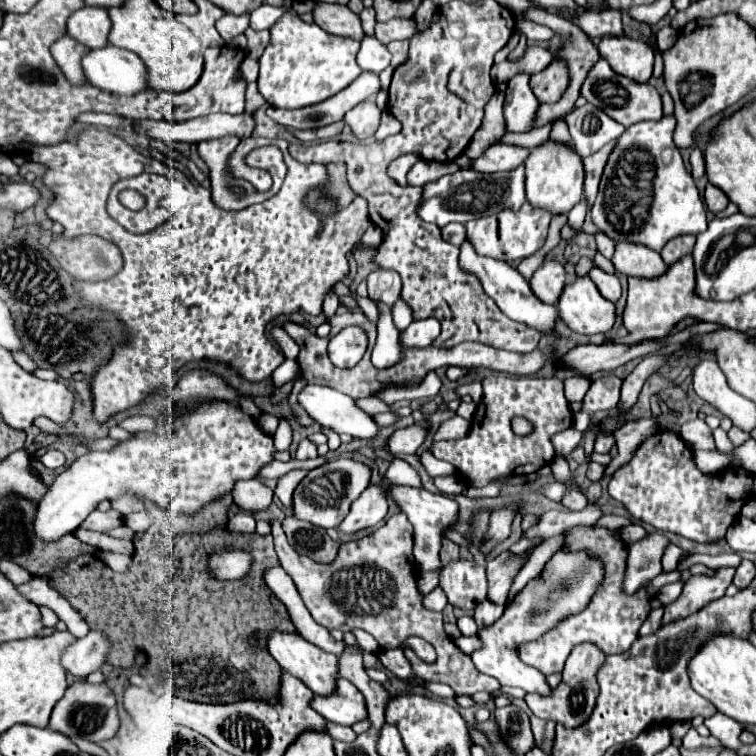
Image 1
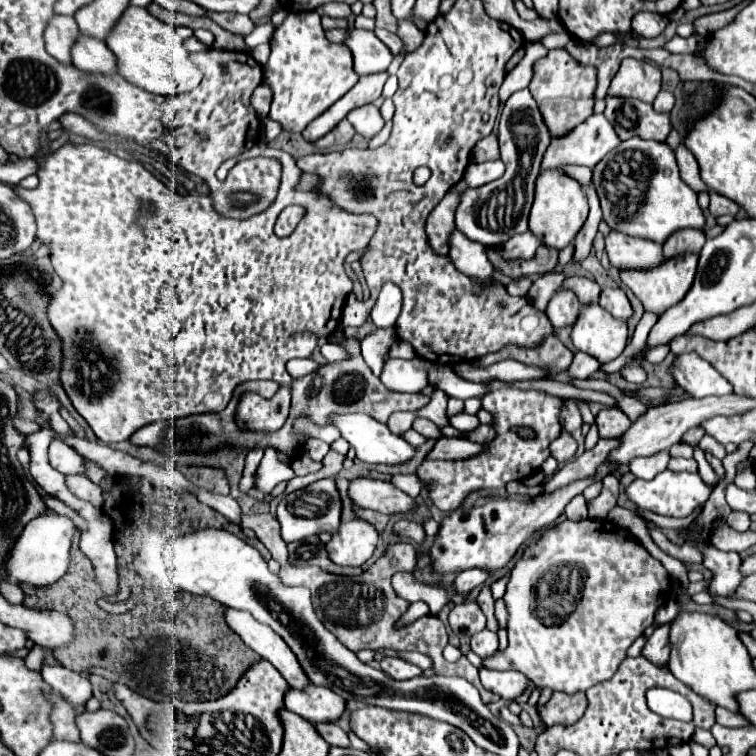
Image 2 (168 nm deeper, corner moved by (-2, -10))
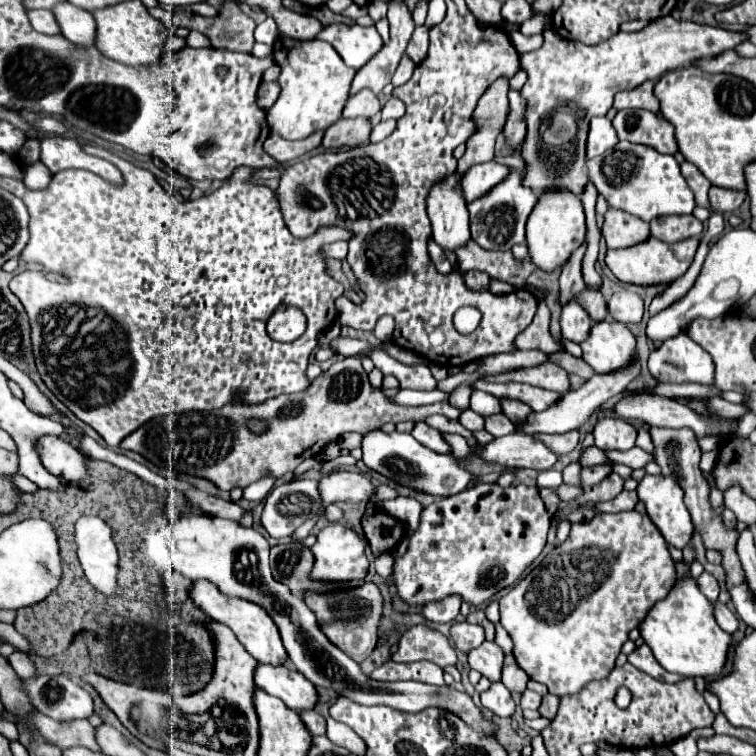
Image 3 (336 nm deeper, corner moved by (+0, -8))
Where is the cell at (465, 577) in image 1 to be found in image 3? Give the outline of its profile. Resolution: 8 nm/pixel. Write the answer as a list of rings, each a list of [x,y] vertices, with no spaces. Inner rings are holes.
[[[455,622],[451,626],[451,638],[453,638],[455,646],[465,654],[471,652],[473,648],[479,648],[483,644],[483,640],[485,640],[483,628],[467,624],[467,622]]]

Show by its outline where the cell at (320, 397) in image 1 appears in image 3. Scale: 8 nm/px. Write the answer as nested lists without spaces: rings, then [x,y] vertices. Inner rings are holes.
[[[373,430],[363,436],[363,462],[367,468],[383,474],[385,478],[393,480],[399,486],[411,488],[421,494],[431,496],[453,496],[467,488],[471,480],[471,472],[463,470],[455,456],[451,454],[437,454],[423,444],[419,444],[411,434],[403,432],[391,432],[385,434],[381,430]]]

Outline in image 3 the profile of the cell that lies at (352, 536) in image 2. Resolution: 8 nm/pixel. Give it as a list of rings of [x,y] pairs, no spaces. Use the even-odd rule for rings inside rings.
[[[329,524],[317,534],[317,542],[311,546],[315,564],[311,568],[311,580],[317,582],[349,582],[363,580],[369,570],[369,560],[365,556],[365,540],[359,538],[353,530],[343,528],[341,524]]]

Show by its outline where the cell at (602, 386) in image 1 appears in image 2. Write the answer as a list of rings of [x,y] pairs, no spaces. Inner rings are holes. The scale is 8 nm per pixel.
[[[617,406],[603,408],[597,414],[595,422],[599,426],[601,438],[617,438],[617,436],[623,436],[629,430],[629,426],[631,426],[631,420]]]

